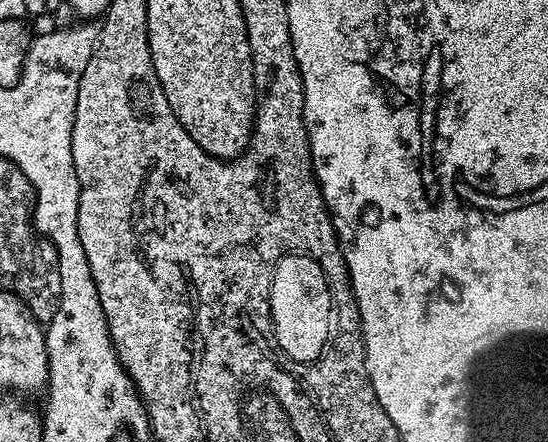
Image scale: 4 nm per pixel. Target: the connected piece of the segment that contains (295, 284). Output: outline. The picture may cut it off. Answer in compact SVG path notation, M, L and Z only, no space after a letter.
M306 252L284 254L274 266L274 275L270 278L270 321L274 323L274 339L278 341L278 349L293 362L317 362L322 357L331 337L330 313L336 309L332 297L332 285L326 279L322 266L316 259L310 258Z

